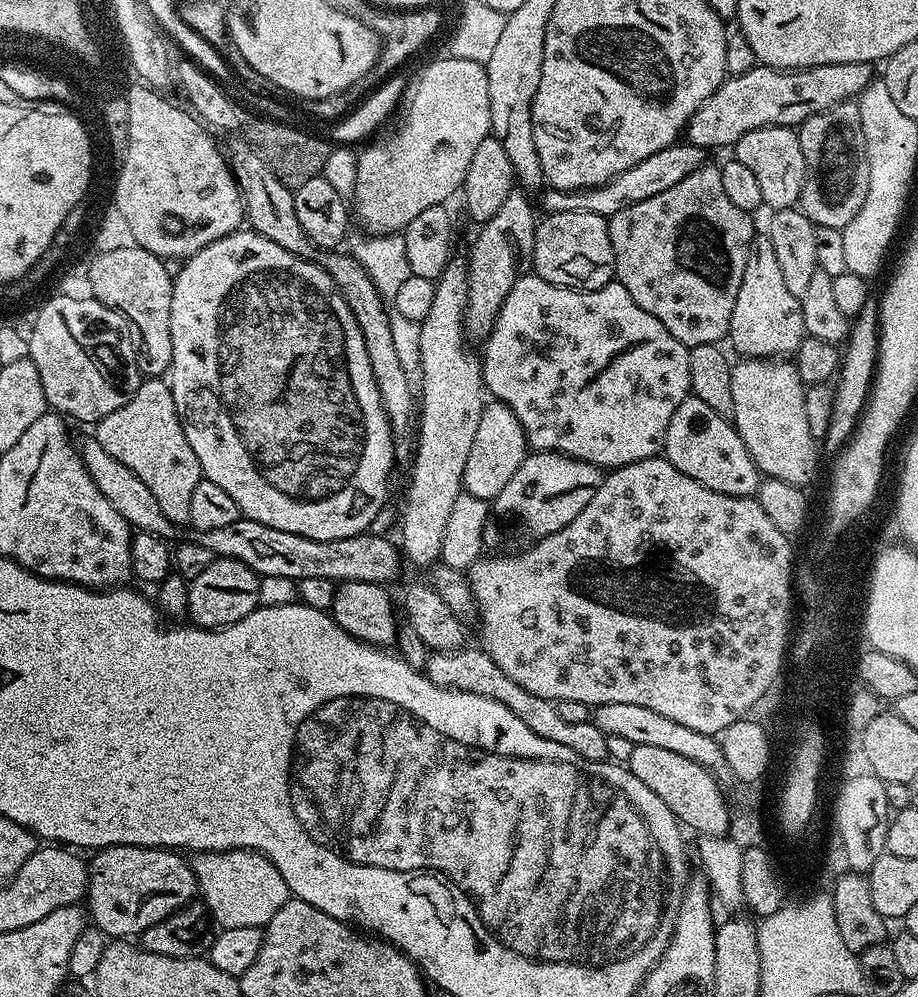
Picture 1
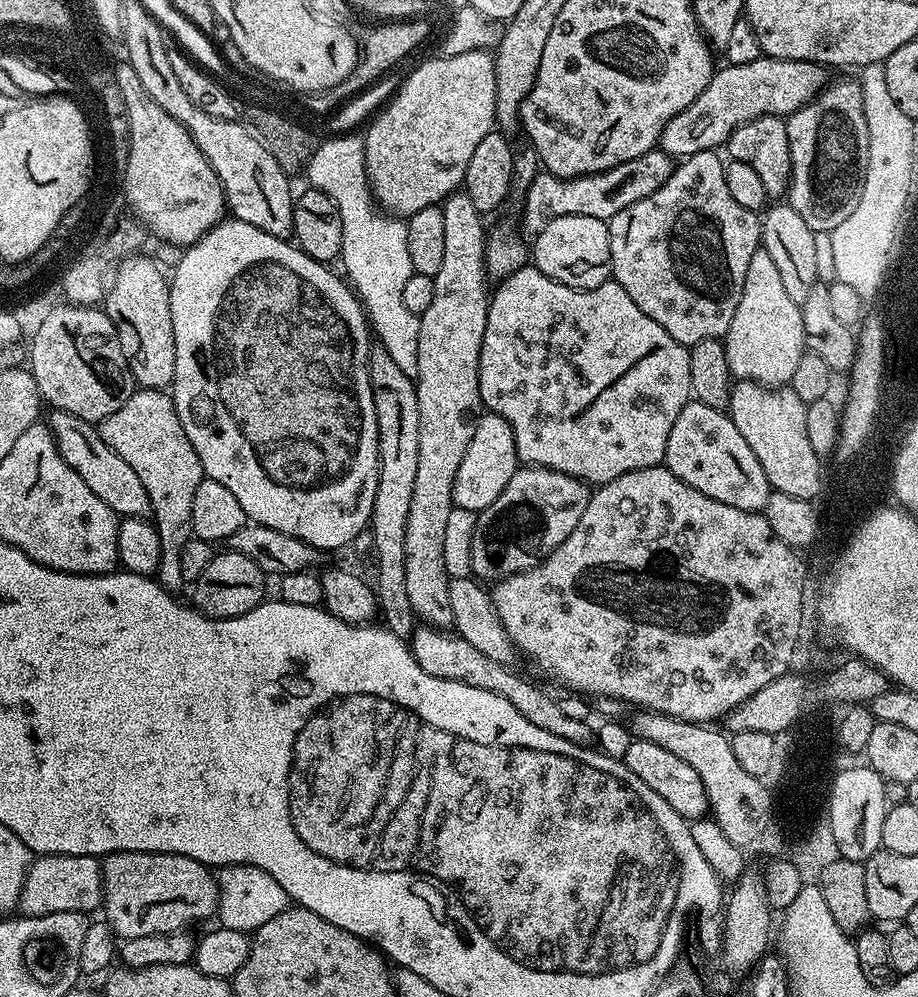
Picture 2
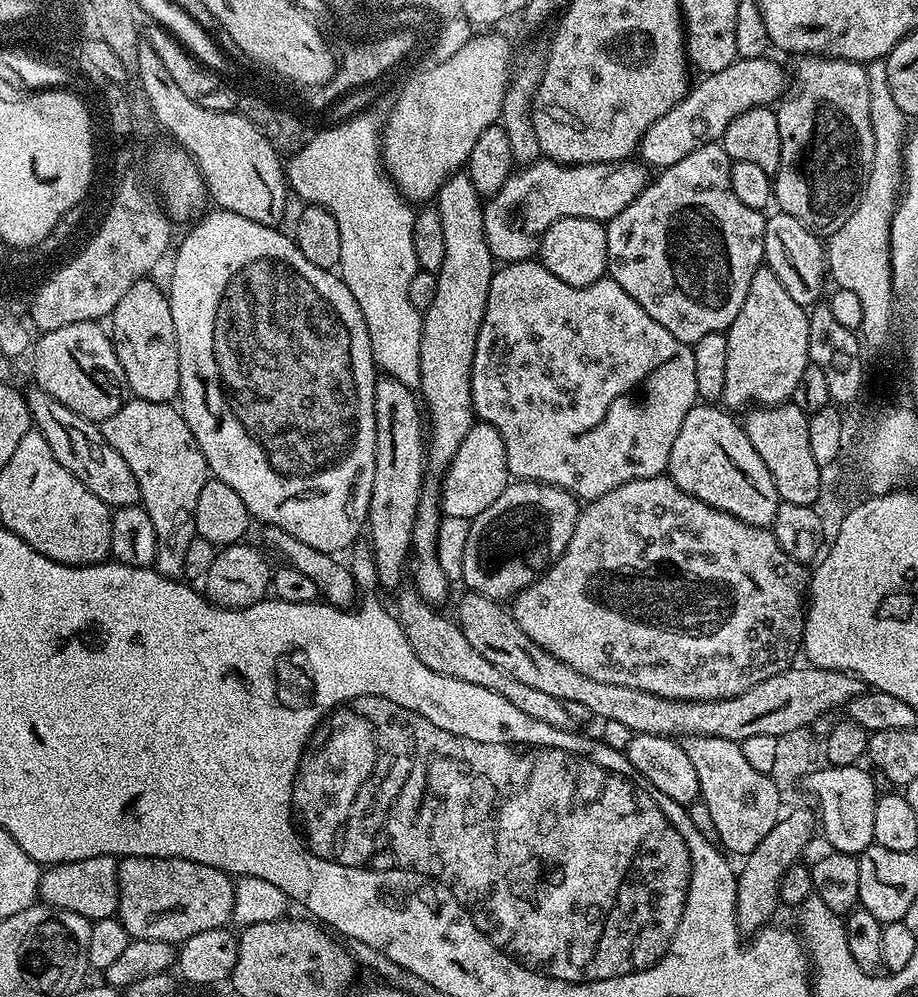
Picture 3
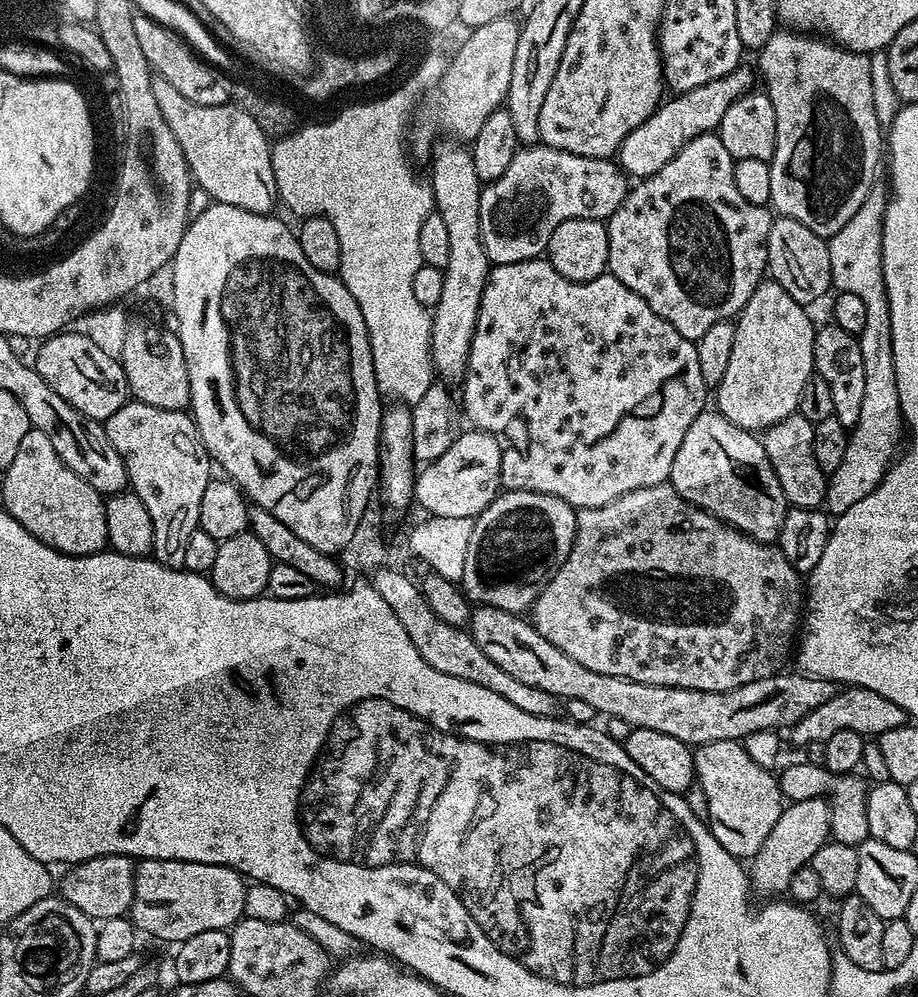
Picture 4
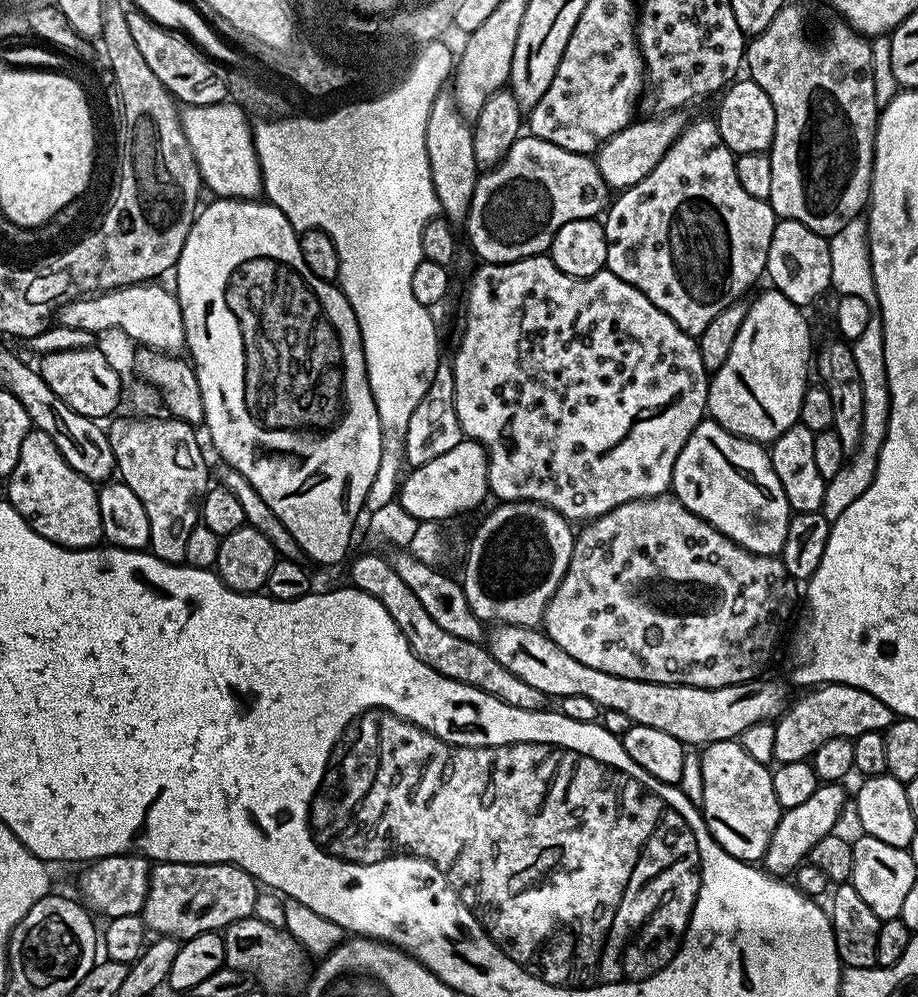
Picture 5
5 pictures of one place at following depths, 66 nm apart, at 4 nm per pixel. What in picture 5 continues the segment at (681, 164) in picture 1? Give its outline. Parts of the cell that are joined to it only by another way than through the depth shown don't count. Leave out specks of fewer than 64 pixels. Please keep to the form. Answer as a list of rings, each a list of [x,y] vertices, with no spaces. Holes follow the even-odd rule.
[[[524,134],[510,146],[500,164],[477,175],[466,221],[468,240],[486,264],[543,256],[566,222],[599,217],[609,200],[609,186],[591,155],[562,150],[554,142]]]

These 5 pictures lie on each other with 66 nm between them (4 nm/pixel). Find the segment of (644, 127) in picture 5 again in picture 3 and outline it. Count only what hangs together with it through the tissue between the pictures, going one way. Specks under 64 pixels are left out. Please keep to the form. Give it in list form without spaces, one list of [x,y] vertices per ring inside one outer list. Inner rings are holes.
[[[768,56],[737,59],[726,70],[710,74],[689,87],[688,93],[678,101],[658,122],[646,130],[640,140],[638,156],[649,169],[663,170],[682,162],[686,154],[707,144],[717,143],[723,137],[726,126],[751,108],[772,106],[783,97],[786,91],[786,72]]]

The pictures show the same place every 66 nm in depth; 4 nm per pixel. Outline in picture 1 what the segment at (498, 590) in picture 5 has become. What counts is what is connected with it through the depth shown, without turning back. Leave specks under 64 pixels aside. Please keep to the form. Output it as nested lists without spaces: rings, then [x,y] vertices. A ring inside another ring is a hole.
[[[537,452],[524,457],[522,466],[514,470],[514,478],[506,482],[502,494],[491,501],[488,520],[484,528],[484,545],[489,553],[501,550],[530,548],[551,532],[562,530],[594,498],[596,487],[604,480],[605,473],[590,462],[563,456],[561,452]]]

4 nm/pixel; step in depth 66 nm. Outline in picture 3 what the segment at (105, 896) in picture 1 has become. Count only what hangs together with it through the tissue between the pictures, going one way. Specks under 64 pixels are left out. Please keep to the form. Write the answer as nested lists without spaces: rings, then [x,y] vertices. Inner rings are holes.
[[[126,856],[118,864],[120,901],[116,907],[118,919],[126,926],[129,937],[134,940],[154,938],[158,942],[181,945],[186,938],[202,934],[202,930],[223,928],[232,920],[234,910],[233,877],[214,866],[202,866],[198,862],[166,858],[165,856]]]

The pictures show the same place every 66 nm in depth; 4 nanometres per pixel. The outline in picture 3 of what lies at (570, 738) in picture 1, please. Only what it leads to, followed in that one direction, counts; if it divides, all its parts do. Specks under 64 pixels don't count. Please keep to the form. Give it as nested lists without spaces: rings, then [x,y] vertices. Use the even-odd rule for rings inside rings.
[[[414,590],[408,592],[401,591],[400,597],[396,600],[394,615],[400,621],[402,630],[418,658],[430,666],[438,674],[446,678],[458,678],[458,682],[470,682],[470,686],[486,686],[486,690],[494,690],[494,694],[502,694],[510,706],[518,706],[522,714],[530,714],[530,718],[538,718],[538,722],[546,722],[546,726],[554,726],[554,730],[566,730],[567,732],[577,731],[578,725],[574,718],[566,710],[564,701],[554,698],[551,694],[545,694],[535,686],[526,686],[518,682],[518,678],[510,678],[506,670],[498,670],[494,662],[482,658],[470,642],[466,642],[466,634],[462,634],[459,623],[455,619],[447,620],[443,616],[443,611],[437,610],[433,605],[426,601]]]

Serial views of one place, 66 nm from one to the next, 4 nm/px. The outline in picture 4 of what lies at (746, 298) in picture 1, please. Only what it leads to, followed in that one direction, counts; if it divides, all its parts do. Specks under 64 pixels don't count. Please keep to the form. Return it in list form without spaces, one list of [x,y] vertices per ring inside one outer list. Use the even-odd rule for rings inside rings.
[[[768,278],[750,294],[746,306],[735,317],[734,350],[722,382],[714,389],[715,411],[734,422],[734,426],[759,433],[799,409],[802,386],[814,375],[817,329],[804,312],[805,305],[790,298],[780,284]]]

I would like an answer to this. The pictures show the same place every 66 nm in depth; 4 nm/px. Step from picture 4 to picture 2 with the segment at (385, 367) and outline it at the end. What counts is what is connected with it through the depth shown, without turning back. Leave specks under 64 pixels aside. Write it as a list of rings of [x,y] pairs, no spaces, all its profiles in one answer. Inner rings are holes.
[[[336,134],[332,141],[317,147],[315,154],[308,159],[306,173],[307,183],[313,188],[322,190],[338,206],[338,214],[342,214],[342,250],[339,259],[344,260],[344,272],[347,283],[354,289],[370,323],[371,331],[378,339],[379,347],[390,354],[390,359],[401,368],[402,374],[415,377],[418,370],[418,326],[420,317],[402,302],[402,290],[406,282],[414,275],[410,262],[410,250],[406,243],[407,223],[401,217],[383,211],[372,195],[372,187],[368,185],[366,174],[366,158],[364,157],[364,141],[356,134]]]

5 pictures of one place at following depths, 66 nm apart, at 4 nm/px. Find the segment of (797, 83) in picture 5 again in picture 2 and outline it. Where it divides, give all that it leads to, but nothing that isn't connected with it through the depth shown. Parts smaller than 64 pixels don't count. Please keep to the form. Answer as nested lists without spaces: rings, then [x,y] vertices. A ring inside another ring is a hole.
[[[833,79],[821,88],[819,94],[806,106],[802,106],[787,117],[786,138],[790,142],[790,162],[792,177],[788,183],[786,202],[798,214],[802,214],[802,222],[810,226],[817,234],[830,234],[858,206],[858,198],[862,194],[862,182],[866,170],[866,114],[862,114],[862,90],[855,79]]]

